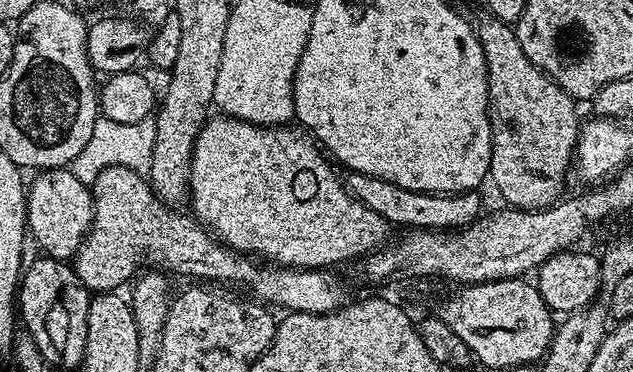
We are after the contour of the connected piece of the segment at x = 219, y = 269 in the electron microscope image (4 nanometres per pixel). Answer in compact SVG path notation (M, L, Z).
M121 165L106 167L90 188L94 206L92 228L76 250L74 268L85 289L93 294L119 290L119 285L127 286L148 266L168 275L181 273L184 277L201 277L204 283L229 281L249 289L253 293L249 294L265 306L289 313L332 313L349 304L348 289L332 274L335 272L289 269L235 253L191 216L179 217L133 169Z

